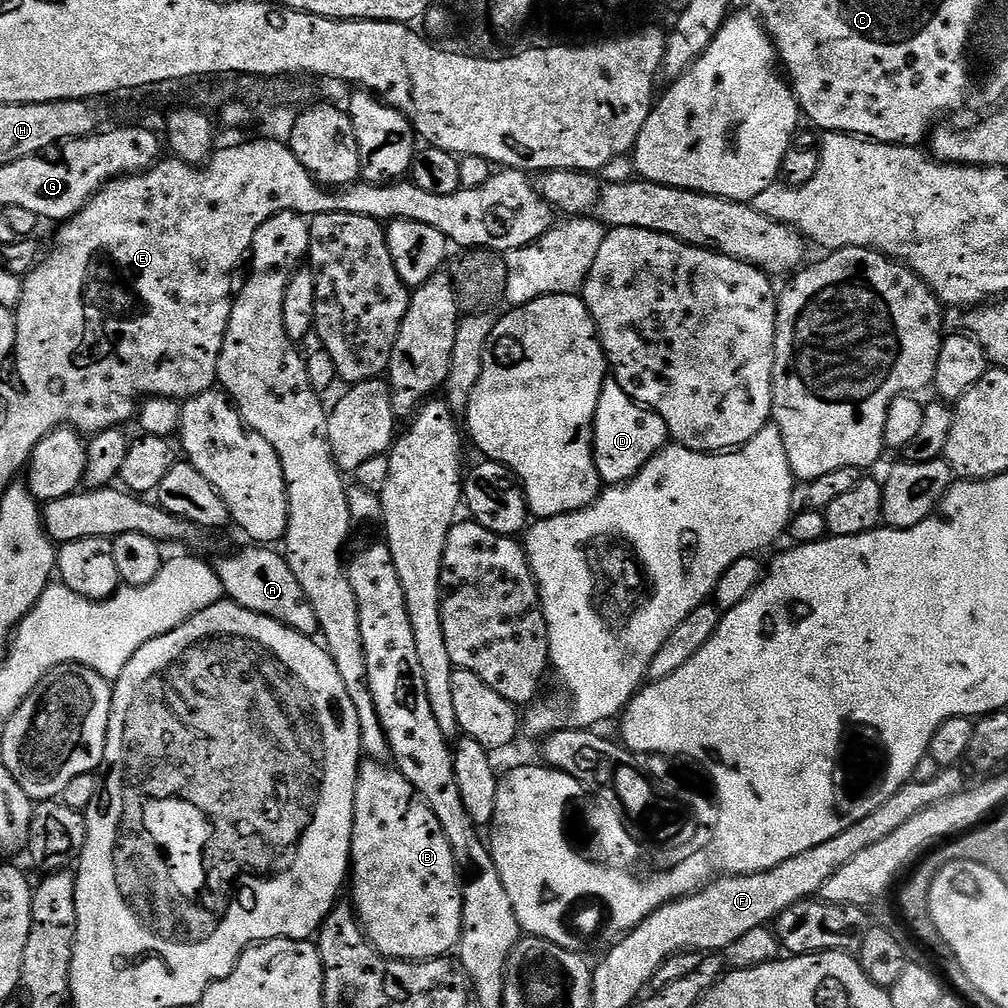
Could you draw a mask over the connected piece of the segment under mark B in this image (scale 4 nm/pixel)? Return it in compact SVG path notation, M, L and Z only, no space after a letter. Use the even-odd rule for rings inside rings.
M365 759L360 765L354 822L350 903L375 948L391 960L438 960L460 943L462 877L434 810L395 767Z

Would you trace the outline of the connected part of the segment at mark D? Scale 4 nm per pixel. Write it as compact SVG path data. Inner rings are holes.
M606 382L598 398L598 410L592 423L592 453L596 469L605 485L627 484L669 443L668 427L652 408L638 403L622 386Z

